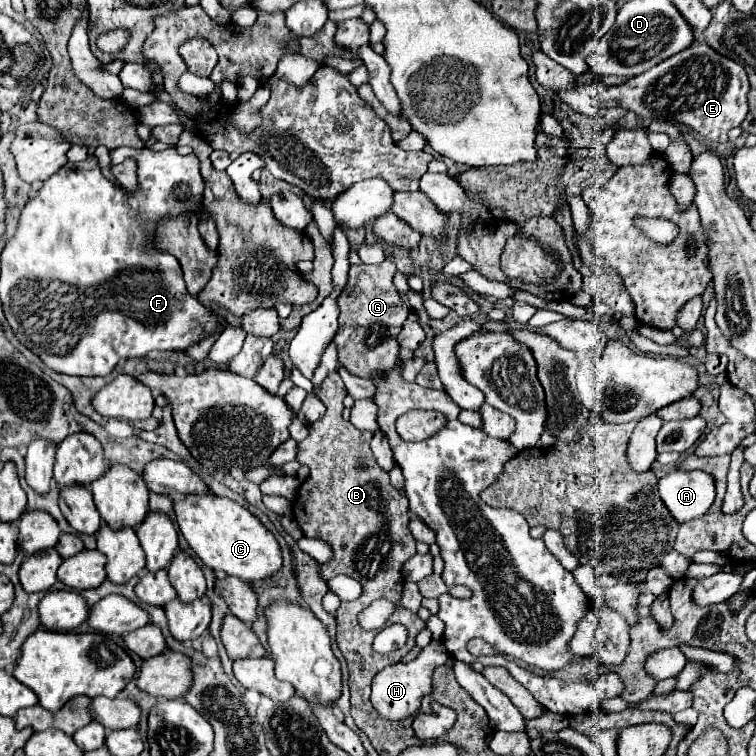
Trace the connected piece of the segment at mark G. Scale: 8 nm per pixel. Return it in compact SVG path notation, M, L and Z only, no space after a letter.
M384 260L378 266L356 264L350 266L348 284L338 296L338 332L334 336L334 344L338 346L338 356L344 368L360 378L368 378L380 374L384 370L394 368L400 352L398 334L410 308L404 304L402 296L392 286L392 276L396 272L396 264Z

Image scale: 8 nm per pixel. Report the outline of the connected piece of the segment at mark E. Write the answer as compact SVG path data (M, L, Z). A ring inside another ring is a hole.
M700 42L618 86L604 86L602 82L588 86L576 84L576 90L560 92L560 98L572 110L586 116L592 116L592 110L596 112L598 108L620 106L634 112L638 118L648 118L650 122L662 120L686 124L708 142L728 142L730 128L740 126L748 112L748 90L750 84L746 70L734 60L714 52L706 42Z

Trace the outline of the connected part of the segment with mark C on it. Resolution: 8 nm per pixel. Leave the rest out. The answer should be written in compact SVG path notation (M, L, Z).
M216 494L186 496L184 500L174 502L174 512L190 548L212 570L222 570L248 584L268 580L280 572L282 550L278 540L254 514L234 500L220 498Z

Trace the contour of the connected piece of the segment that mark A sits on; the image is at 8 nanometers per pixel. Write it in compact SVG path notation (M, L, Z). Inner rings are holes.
M672 470L658 480L658 490L680 524L704 516L716 498L714 478L702 470Z

